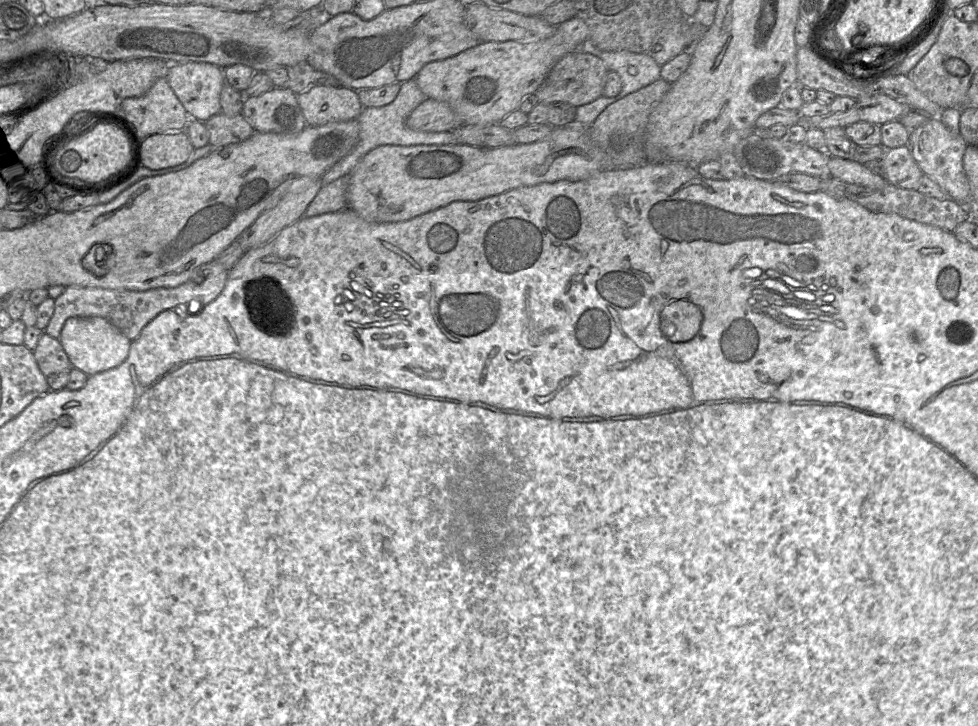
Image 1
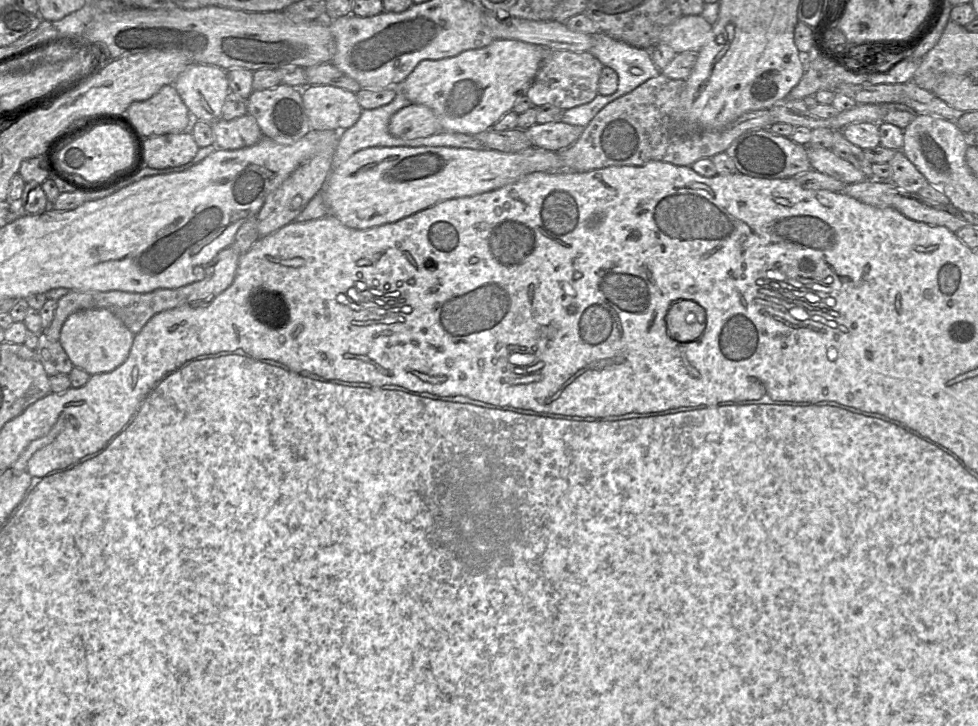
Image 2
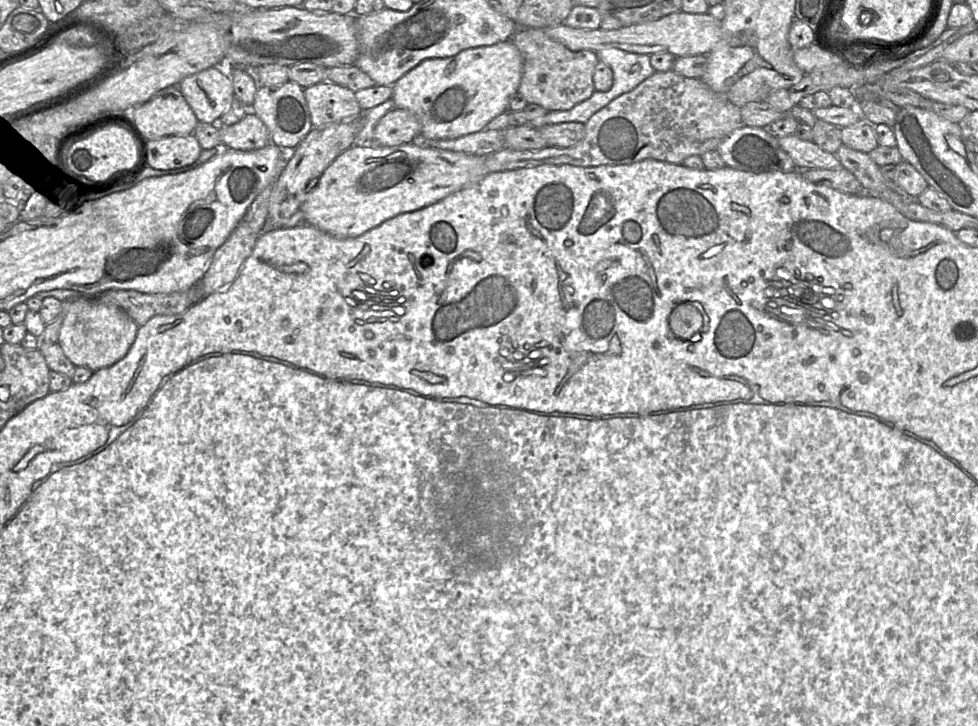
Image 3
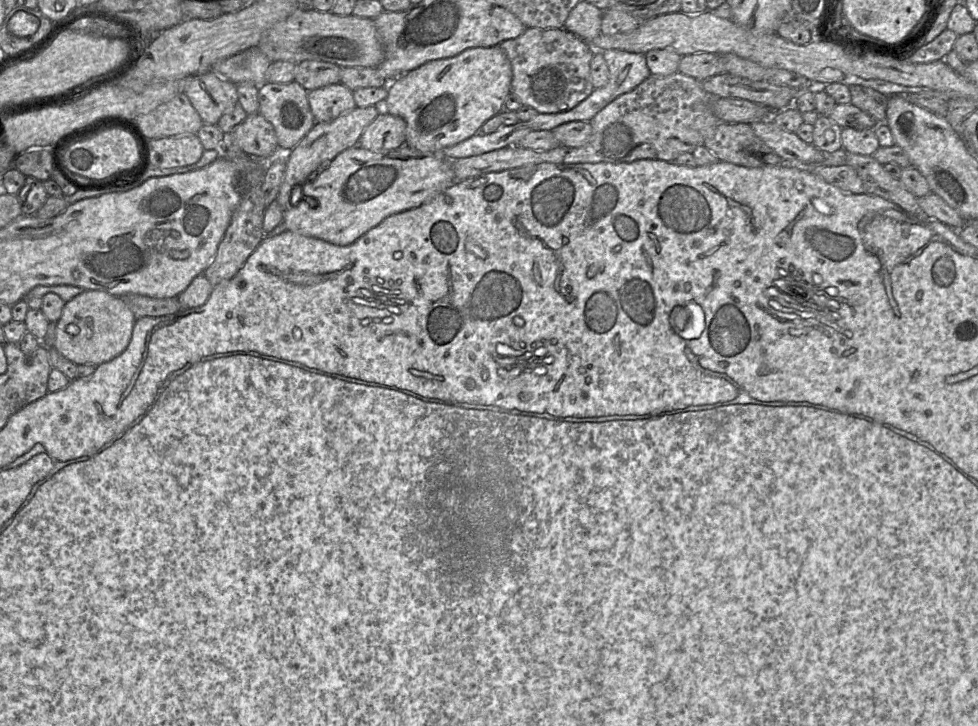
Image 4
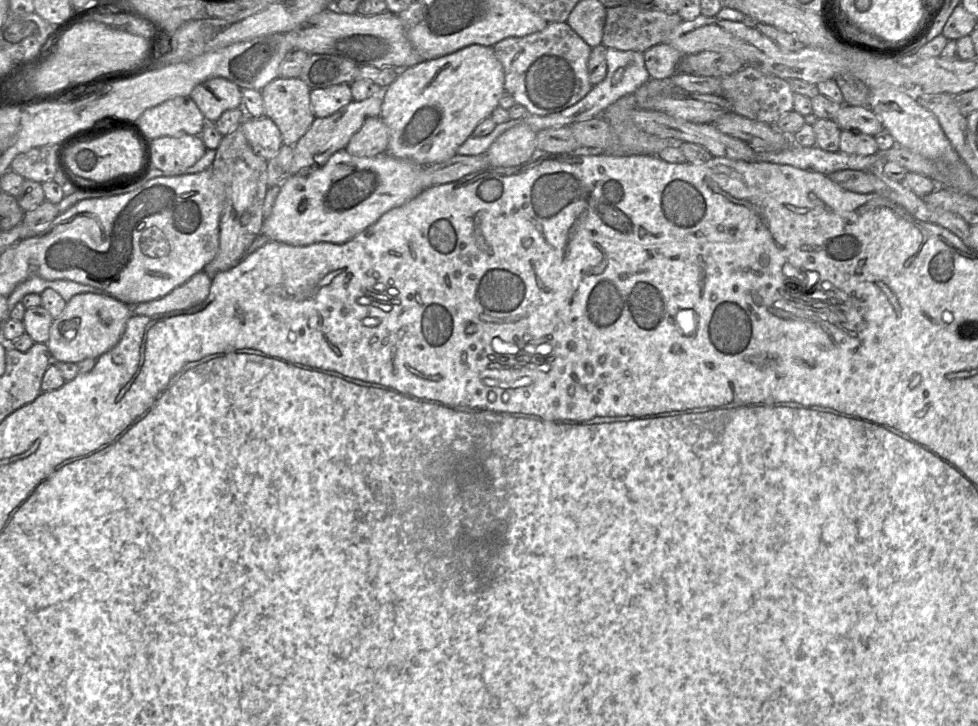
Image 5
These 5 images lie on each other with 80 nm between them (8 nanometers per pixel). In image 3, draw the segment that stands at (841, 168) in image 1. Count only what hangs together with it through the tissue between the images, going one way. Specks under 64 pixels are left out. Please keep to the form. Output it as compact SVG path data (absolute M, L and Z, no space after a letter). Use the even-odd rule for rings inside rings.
M793 134L778 138L778 142L798 170L844 168L835 154L822 150L813 141L801 140Z

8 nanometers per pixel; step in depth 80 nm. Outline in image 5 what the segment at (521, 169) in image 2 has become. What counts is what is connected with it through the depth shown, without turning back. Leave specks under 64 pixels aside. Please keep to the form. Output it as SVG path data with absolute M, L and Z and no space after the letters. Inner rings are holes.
M345 149L322 165L306 168L286 178L272 211L264 219L261 234L270 241L308 246L315 243L344 244L377 222L386 212L404 205L423 190L420 164L388 154L356 157Z

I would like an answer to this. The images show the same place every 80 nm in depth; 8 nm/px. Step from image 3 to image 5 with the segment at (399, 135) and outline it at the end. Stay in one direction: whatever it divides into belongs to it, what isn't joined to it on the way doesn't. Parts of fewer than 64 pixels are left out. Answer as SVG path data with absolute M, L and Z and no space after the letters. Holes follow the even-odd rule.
M380 117L367 119L352 136L345 150L356 157L386 154L389 129Z

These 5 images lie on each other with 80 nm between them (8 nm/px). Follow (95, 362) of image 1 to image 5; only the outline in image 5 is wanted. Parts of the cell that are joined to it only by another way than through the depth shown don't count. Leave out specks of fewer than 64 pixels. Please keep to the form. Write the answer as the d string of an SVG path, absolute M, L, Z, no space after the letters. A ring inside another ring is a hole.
M82 293L67 301L61 315L55 318L49 330L47 347L52 362L71 362L97 359L111 350L121 339L132 306L104 293Z

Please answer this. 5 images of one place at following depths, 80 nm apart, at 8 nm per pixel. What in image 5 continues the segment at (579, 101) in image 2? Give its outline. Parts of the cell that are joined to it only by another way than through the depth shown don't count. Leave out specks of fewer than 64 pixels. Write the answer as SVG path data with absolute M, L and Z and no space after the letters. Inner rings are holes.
M566 23L547 25L543 30L524 37L506 38L492 47L503 66L505 93L509 93L516 104L525 107L530 115L548 116L561 112L582 100L593 87L587 68L592 48Z

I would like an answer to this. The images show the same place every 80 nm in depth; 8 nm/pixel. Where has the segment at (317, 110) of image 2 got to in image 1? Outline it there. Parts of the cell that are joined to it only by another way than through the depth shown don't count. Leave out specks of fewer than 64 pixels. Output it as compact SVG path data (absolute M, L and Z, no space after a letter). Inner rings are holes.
M314 86L297 99L307 126L355 120L363 110L357 91L345 86Z

